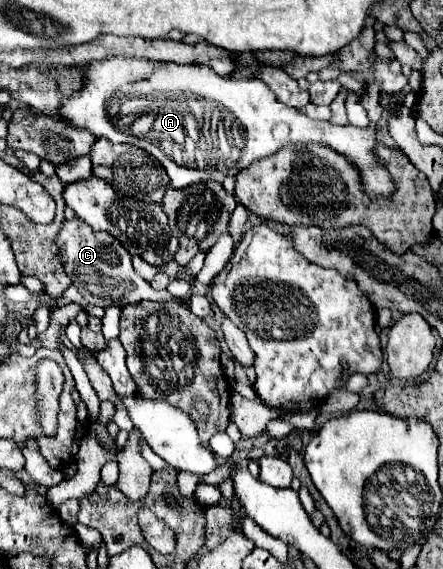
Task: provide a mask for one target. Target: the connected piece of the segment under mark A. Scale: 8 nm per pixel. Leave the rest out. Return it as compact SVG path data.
M133 56L95 60L83 68L83 86L61 100L57 114L77 130L91 130L113 144L127 142L147 150L167 170L173 188L201 180L223 182L251 162L295 142L323 142L343 154L359 168L369 196L387 196L395 188L389 172L373 156L375 126L333 126L311 120L297 108L281 104L265 82L225 80L209 66L181 66Z

